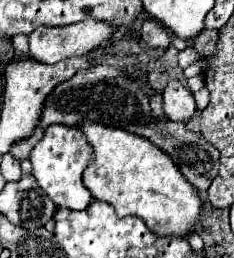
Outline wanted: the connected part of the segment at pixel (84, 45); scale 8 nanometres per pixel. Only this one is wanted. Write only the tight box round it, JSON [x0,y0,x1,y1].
[28,20,116,64]

